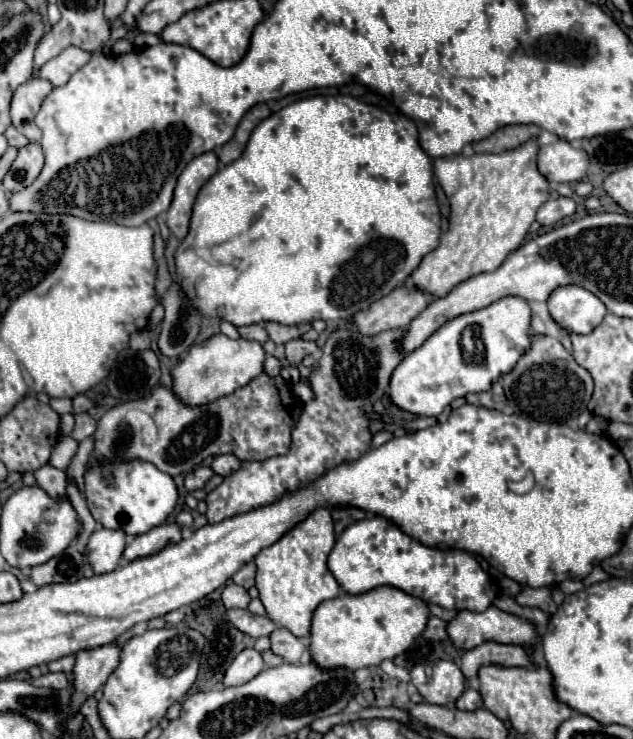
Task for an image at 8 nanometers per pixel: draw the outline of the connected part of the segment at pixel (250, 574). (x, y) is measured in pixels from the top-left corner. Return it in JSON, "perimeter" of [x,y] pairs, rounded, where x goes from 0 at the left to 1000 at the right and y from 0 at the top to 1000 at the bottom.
{"perimeter":[[[389,762],[382,770],[376,770],[367,781],[367,786],[385,797],[395,797],[401,792],[401,775],[404,775],[404,765],[401,762]]]}

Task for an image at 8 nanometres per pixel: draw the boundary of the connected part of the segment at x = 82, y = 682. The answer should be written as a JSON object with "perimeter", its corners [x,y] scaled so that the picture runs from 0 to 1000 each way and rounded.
{"perimeter":[[[171,870],[152,878],[133,878],[120,884],[117,900],[117,938],[114,938],[114,965],[123,962],[126,951],[142,943],[152,932],[164,927],[174,911],[190,897],[190,873]]]}

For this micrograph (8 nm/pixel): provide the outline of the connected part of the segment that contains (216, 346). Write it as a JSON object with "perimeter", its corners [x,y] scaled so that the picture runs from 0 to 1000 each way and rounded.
{"perimeter":[[[338,453],[319,467],[303,467],[297,480],[272,499],[272,529],[291,548],[329,548],[348,537],[370,532],[414,505],[417,475],[404,461],[360,459],[357,453]]]}

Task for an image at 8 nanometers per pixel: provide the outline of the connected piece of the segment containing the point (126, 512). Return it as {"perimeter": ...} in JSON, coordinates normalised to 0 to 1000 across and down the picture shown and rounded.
{"perimeter":[[[142,621],[136,635],[136,678],[145,700],[167,716],[193,716],[199,724],[221,724],[256,710],[275,691],[281,664],[269,643],[250,637],[240,627],[152,627]]]}

